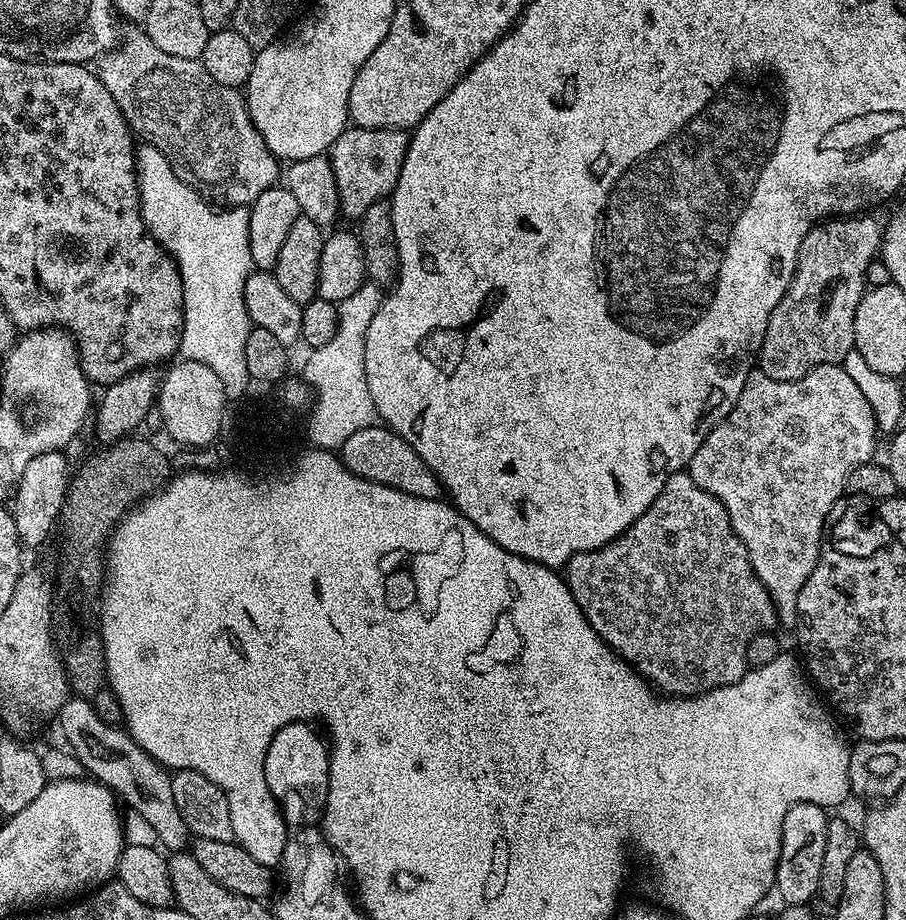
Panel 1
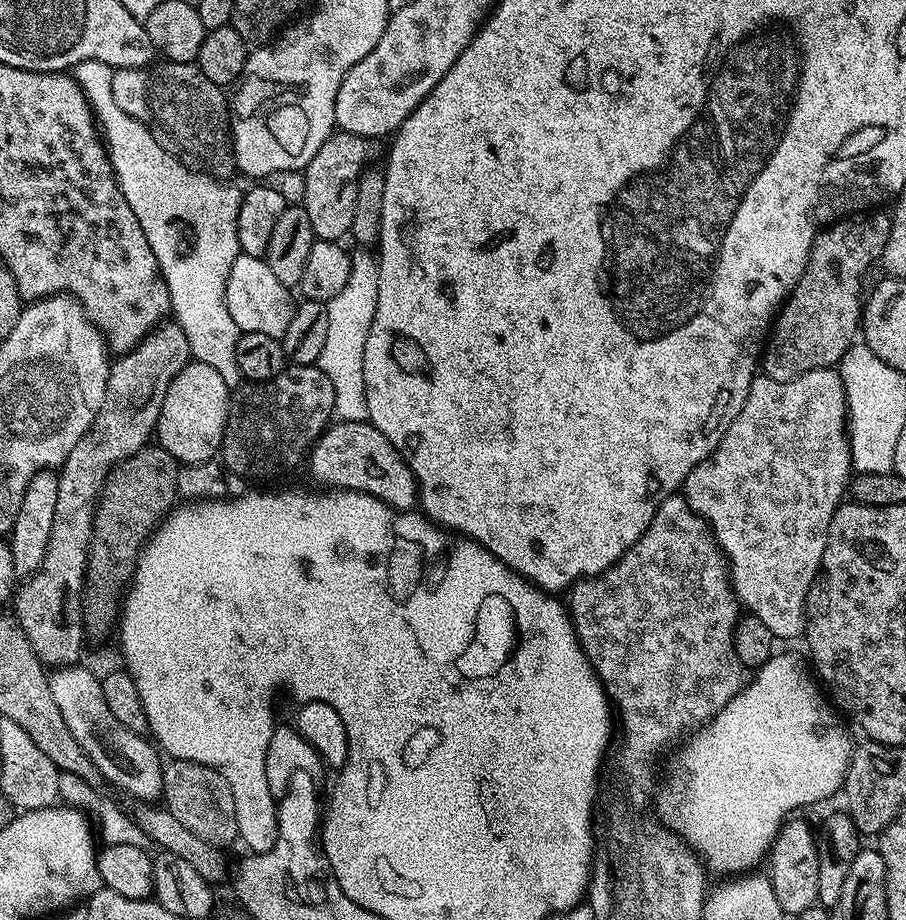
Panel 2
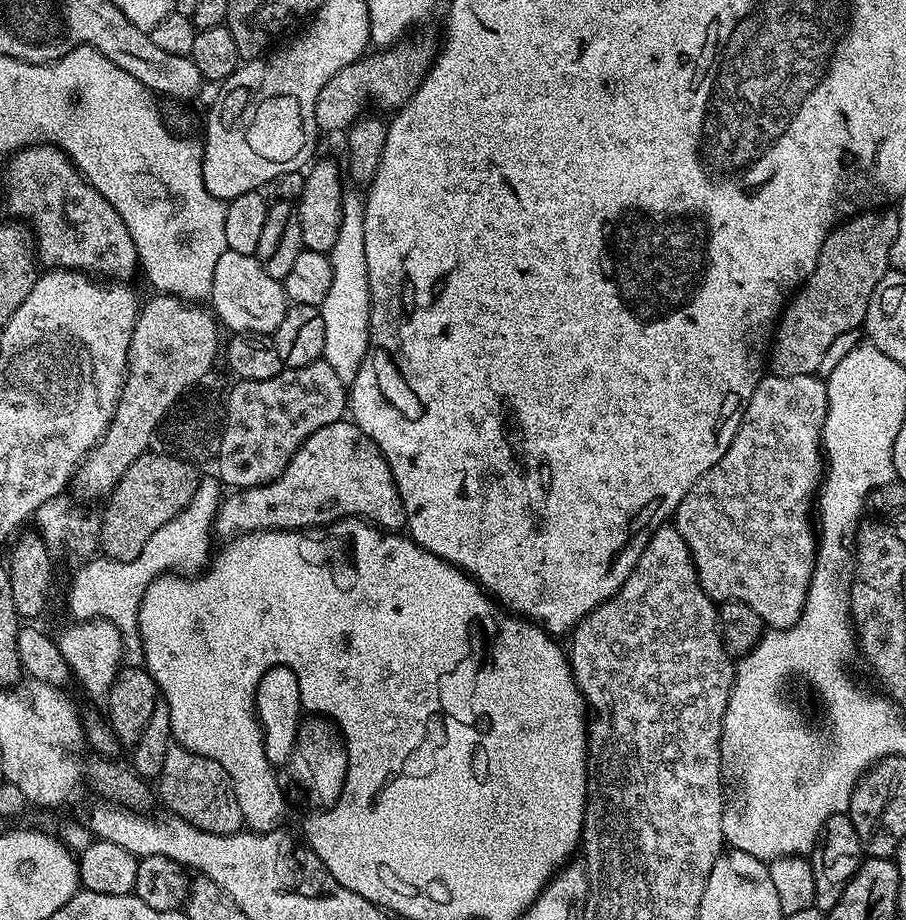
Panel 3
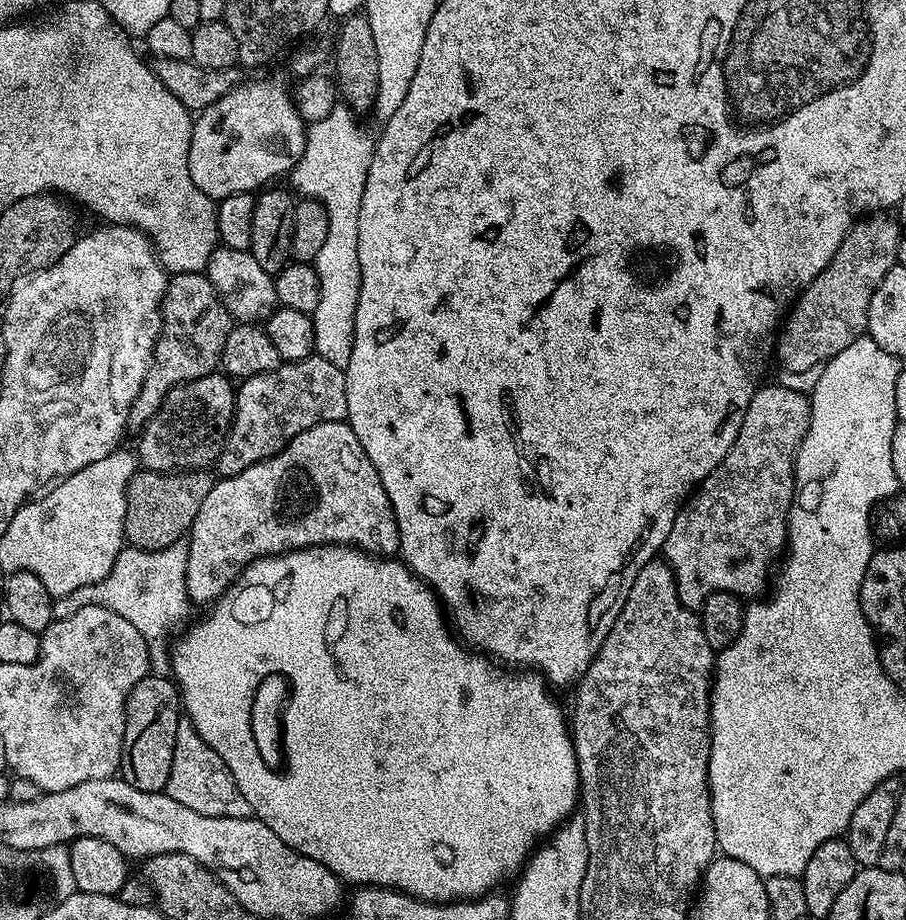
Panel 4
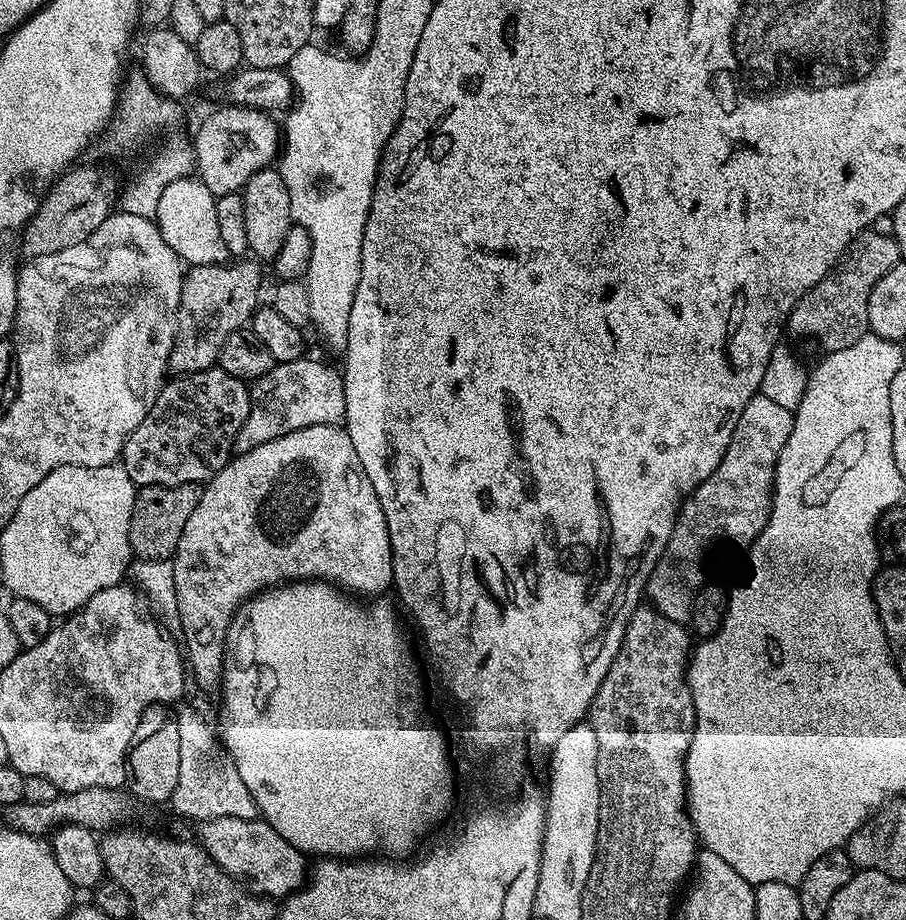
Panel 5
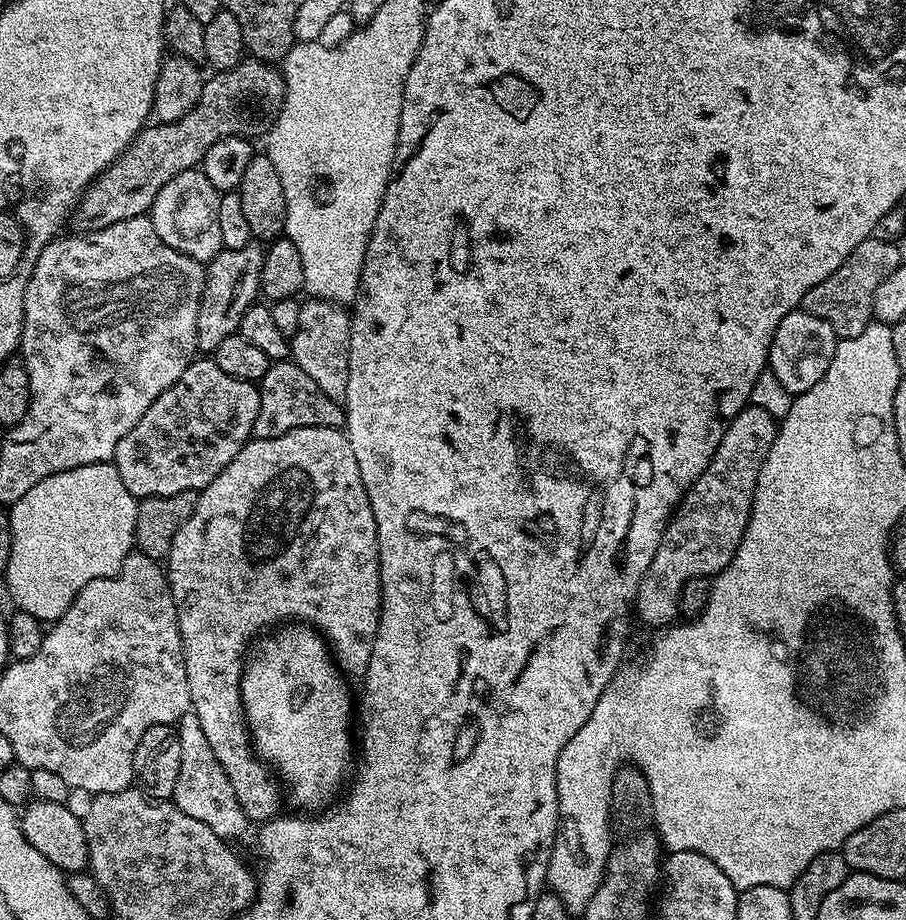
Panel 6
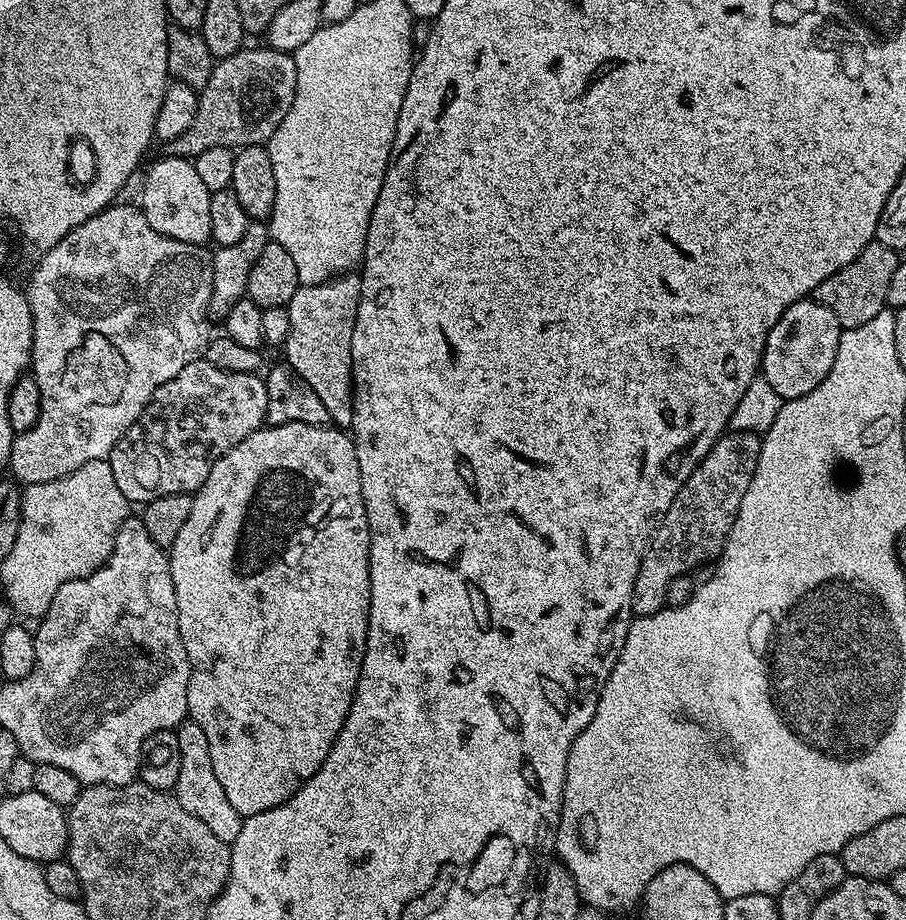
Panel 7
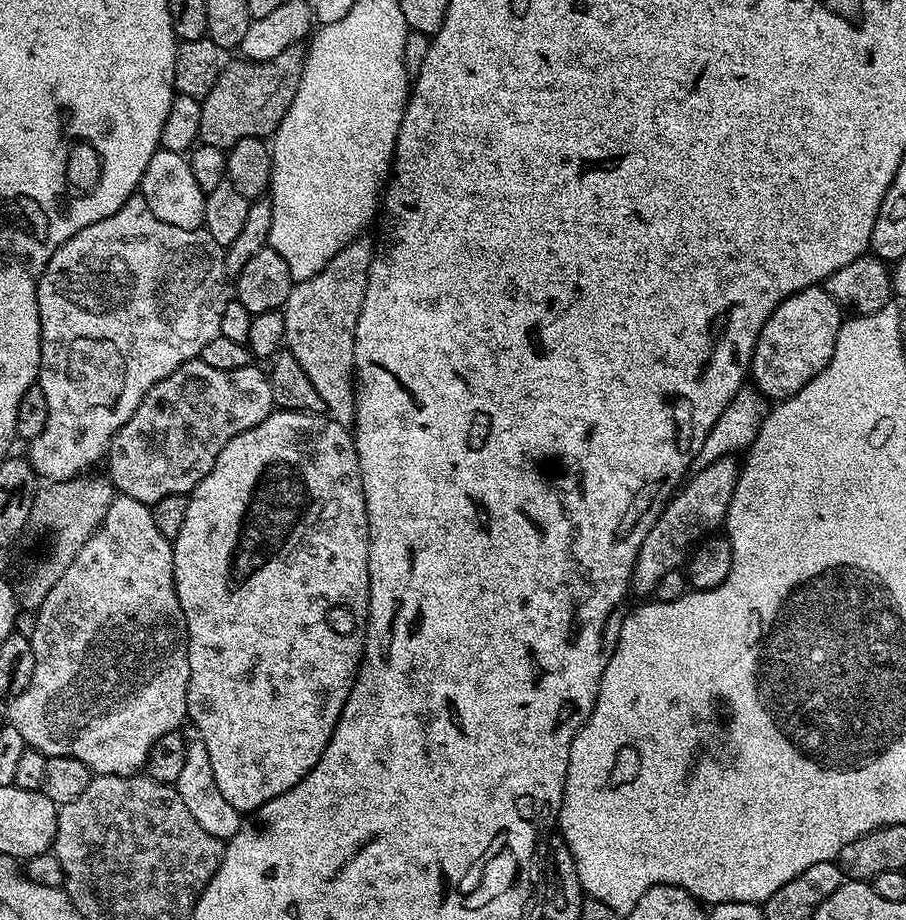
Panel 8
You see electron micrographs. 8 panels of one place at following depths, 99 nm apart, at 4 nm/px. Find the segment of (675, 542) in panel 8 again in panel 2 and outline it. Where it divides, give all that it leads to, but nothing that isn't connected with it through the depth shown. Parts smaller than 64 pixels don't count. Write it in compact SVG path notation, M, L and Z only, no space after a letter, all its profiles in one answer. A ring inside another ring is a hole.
M835 367L819 368L810 370L806 374L798 374L792 380L775 380L763 374L757 374L750 382L750 390L746 394L746 402L742 410L738 410L738 418L722 434L715 450L708 455L706 460L698 462L694 470L685 478L682 485L682 495L684 500L703 520L708 521L708 526L712 530L712 537L716 539L716 544L723 552L725 560L728 562L728 575L732 581L732 593L736 599L751 615L762 618L766 626L770 629L770 634L775 636L777 641L792 640L795 636L803 637L806 632L806 621L804 618L804 607L810 586L814 578L820 572L820 563L826 550L828 541L828 531L832 516L836 509L841 507L840 500L850 488L850 481L854 475L852 467L852 451L848 445L848 403L846 402L846 390L840 377L839 371Z

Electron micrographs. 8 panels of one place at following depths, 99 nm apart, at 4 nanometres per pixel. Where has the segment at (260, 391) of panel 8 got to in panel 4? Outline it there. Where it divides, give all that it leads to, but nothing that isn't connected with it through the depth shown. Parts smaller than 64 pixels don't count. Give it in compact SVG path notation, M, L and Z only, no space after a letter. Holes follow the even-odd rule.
M219 371L174 386L154 418L139 429L140 441L134 445L139 467L149 472L211 469L224 449L235 409L236 388L233 381Z

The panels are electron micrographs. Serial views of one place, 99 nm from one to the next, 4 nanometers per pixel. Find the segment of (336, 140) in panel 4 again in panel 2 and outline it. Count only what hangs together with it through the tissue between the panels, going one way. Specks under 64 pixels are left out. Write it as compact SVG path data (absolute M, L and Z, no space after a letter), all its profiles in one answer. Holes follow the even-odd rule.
M360 246L351 253L350 279L332 300L327 301L328 325L326 326L326 346L322 346L322 354L318 367L330 378L334 385L334 416L337 421L365 422L368 418L366 410L366 378L364 377L364 355L366 354L366 338L370 334L370 326L374 322L374 310L378 306L378 266L377 257L372 256L367 247Z

